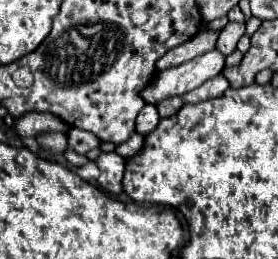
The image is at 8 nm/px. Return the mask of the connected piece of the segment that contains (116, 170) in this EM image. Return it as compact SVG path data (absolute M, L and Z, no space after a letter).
M103 152L99 154L99 158L95 160L97 168L101 170L97 184L111 192L111 194L119 194L121 190L121 180L123 180L123 170L125 170L125 160L117 154L117 152Z

